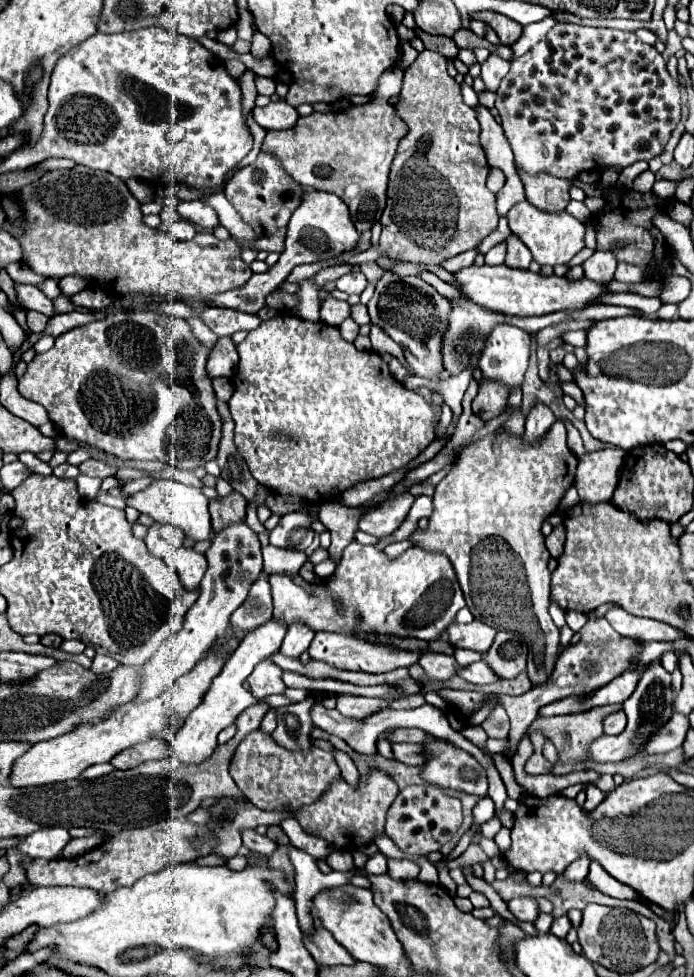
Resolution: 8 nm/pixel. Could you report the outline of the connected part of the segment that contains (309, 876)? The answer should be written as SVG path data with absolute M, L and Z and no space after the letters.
M290 846L288 858L296 870L294 900L296 900L296 910L298 910L298 922L300 922L300 928L310 932L312 930L312 910L310 910L312 894L332 886L332 878L322 874L316 860L302 848Z

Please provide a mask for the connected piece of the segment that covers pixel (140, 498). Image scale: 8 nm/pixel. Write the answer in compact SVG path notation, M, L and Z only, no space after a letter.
M156 480L142 492L136 492L130 500L128 506L134 506L138 512L144 512L152 516L156 522L162 524L176 524L182 528L186 538L192 538L194 542L200 540L210 540L212 534L212 524L210 524L210 514L208 514L208 498L200 492L200 488L192 488L186 484L180 484L176 480Z

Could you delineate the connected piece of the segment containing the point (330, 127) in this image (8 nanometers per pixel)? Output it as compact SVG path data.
M398 66L384 70L384 74L380 76L376 90L370 94L372 100L366 104L352 104L346 110L338 110L338 112L312 112L310 116L302 116L298 118L296 126L290 130L268 130L266 138L262 142L264 152L270 152L274 158L280 160L282 168L304 188L314 188L314 190L324 190L330 194L336 194L340 200L346 202L346 206L350 208L350 216L352 216L352 224L358 232L370 230L374 226L374 222L380 220L382 210L386 206L386 184L388 184L388 172L390 172L390 164L396 152L396 144L400 142L400 136L404 136L406 128L396 122L396 112L394 106L388 104L386 100L390 96L396 96L400 92L402 86L402 70Z

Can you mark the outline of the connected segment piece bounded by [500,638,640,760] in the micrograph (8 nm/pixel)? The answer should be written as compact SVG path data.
M622 638L622 642L618 642L618 644L614 644L614 642L598 642L598 644L578 642L578 644L570 644L568 648L564 648L554 664L552 674L548 676L548 680L544 684L538 684L536 688L528 690L526 694L520 694L520 696L500 696L500 704L506 708L506 712L510 716L510 724L512 724L510 734L508 734L508 748L506 748L506 752L500 752L500 754L506 760L510 760L516 754L518 744L520 744L522 736L526 734L528 726L534 722L540 706L546 706L550 702L556 702L556 700L562 700L562 698L574 696L574 694L590 694L590 692L606 686L612 678L626 672L630 658L632 656L638 658L638 654L640 654L640 644L634 642L632 638Z

